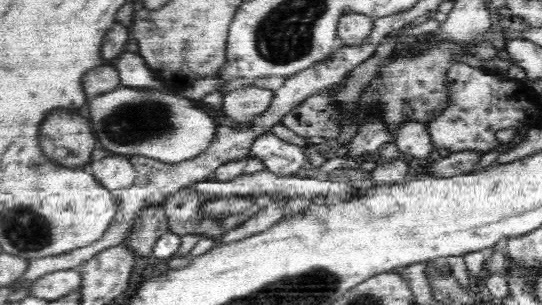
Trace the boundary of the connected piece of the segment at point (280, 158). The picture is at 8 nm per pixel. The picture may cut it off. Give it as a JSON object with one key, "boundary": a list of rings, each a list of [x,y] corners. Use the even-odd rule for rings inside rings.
{"boundary":[[[272,132],[256,138],[248,157],[264,161],[264,169],[280,176],[294,175],[309,166],[304,147],[283,142]]]}

